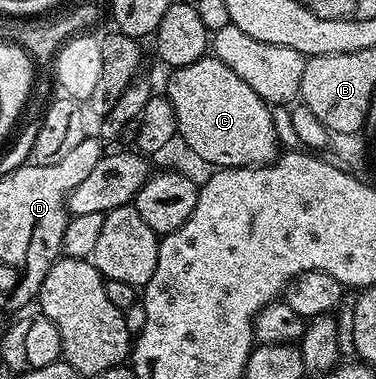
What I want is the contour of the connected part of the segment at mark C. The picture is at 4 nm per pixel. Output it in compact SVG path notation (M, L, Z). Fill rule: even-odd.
M215 57L194 61L194 65L177 67L168 79L166 94L170 105L174 105L174 117L179 138L204 163L213 163L213 168L262 167L271 164L278 154L272 112L269 104L254 89Z

